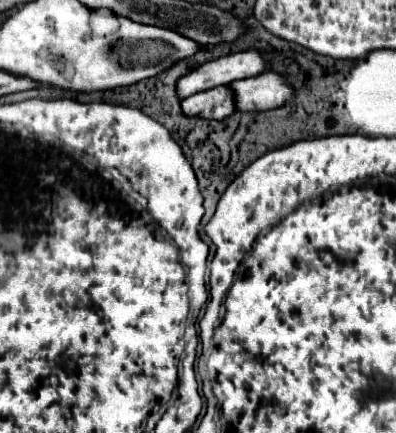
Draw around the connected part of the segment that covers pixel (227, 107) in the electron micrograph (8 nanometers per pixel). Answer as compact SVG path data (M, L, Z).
M214 87L182 99L182 111L204 119L224 119L236 111L234 93L230 87Z

